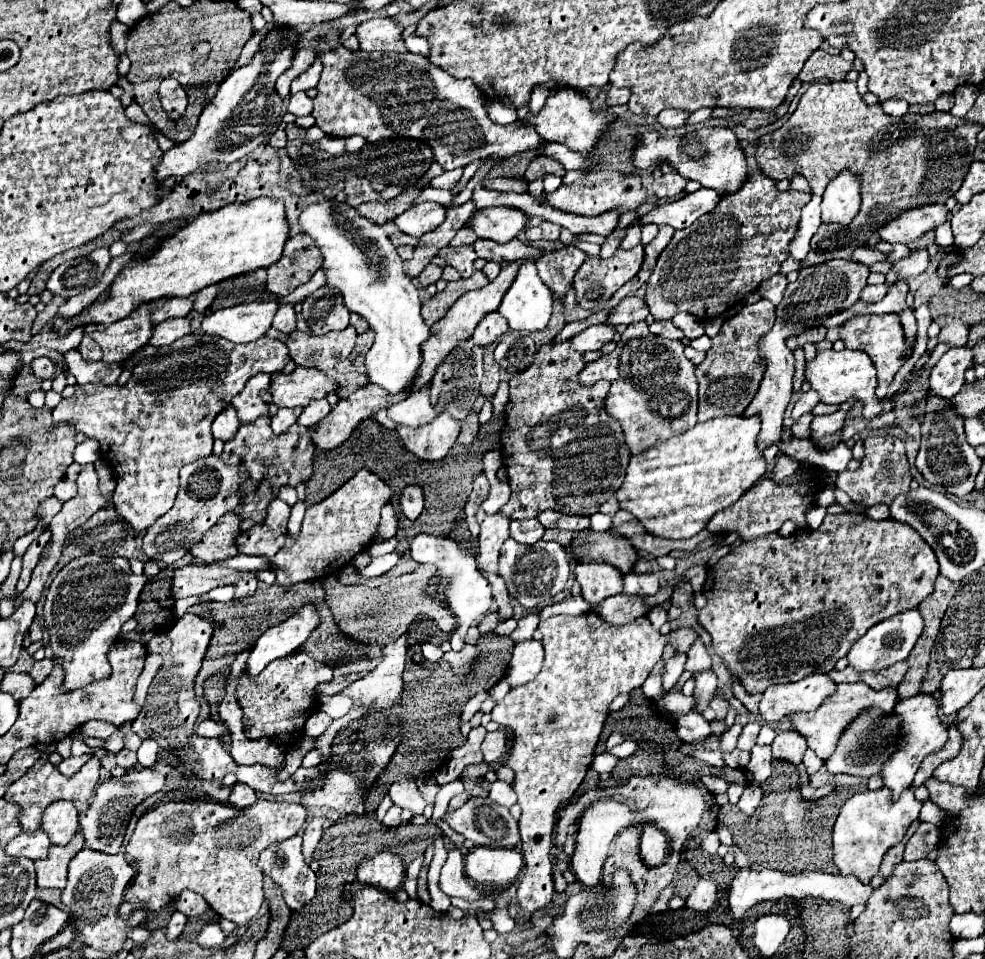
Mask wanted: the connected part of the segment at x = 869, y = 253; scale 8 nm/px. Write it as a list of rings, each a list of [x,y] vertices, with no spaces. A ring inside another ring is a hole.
[[[868,247],[858,248],[853,253],[850,260],[863,263],[867,266],[870,266],[876,262],[887,261],[885,254],[877,250],[871,250]]]

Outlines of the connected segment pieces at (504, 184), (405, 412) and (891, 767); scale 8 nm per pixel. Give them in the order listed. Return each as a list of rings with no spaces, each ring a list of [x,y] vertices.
[[[495,178],[488,180],[487,188],[506,193],[526,193],[528,185],[522,179]]]
[[[422,387],[420,391],[414,391],[412,397],[388,407],[388,417],[400,425],[408,427],[422,427],[430,423],[440,411],[430,403],[430,387]]]
[[[918,693],[916,697],[898,701],[894,713],[902,719],[902,743],[900,743],[900,751],[888,763],[884,763],[882,777],[884,777],[884,785],[892,791],[892,797],[898,799],[900,793],[912,785],[912,779],[922,759],[944,747],[948,739],[948,729],[942,725],[938,717],[938,701],[928,693]]]

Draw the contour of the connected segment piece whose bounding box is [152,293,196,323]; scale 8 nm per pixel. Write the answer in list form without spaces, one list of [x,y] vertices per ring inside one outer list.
[[[196,293],[184,299],[168,299],[162,307],[158,307],[152,313],[152,321],[160,323],[164,319],[172,319],[172,317],[188,317],[194,311],[194,301],[196,301]]]

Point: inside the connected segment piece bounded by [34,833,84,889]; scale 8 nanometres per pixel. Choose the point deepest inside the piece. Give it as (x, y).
(51, 871)

